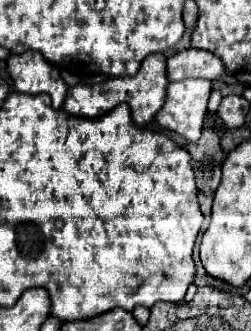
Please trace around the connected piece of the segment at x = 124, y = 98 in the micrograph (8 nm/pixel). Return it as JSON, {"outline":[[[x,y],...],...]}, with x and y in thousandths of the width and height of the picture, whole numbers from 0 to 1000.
{"outline":[[[637,160],[590,166],[566,184],[566,202],[550,208],[550,227],[494,227],[494,233],[454,233],[406,257],[311,257],[271,269],[271,287],[255,299],[247,329],[279,347],[311,347],[311,353],[343,353],[343,360],[382,360],[406,353],[422,335],[454,329],[470,311],[510,311],[518,335],[526,335],[526,366],[542,378],[574,378],[598,372],[614,360],[614,347],[629,341],[629,329],[653,317],[653,293],[661,293],[661,257],[669,257],[669,233],[661,233],[661,172]]]}

